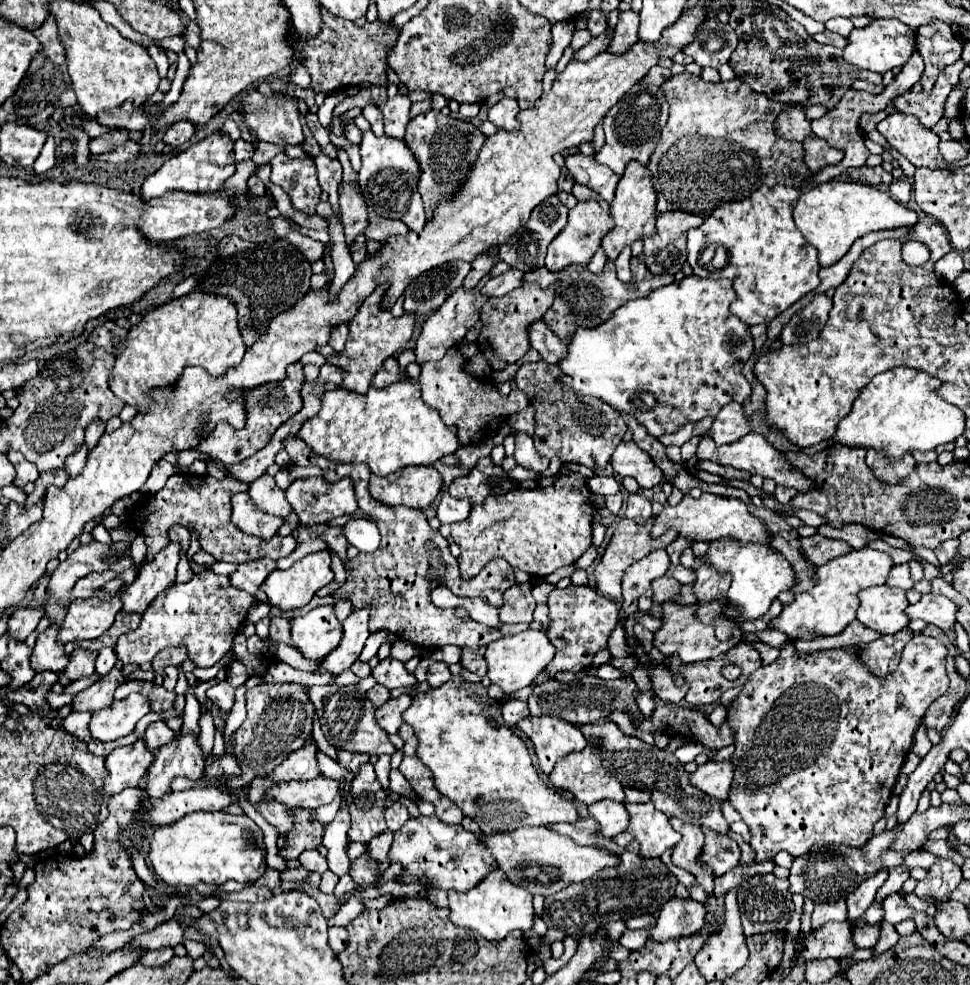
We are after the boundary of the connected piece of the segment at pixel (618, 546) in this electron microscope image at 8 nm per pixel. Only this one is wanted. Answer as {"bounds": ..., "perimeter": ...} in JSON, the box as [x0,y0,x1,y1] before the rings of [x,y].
{"bounds":[594,516,658,600],"perimeter":[[[652,516],[652,518],[646,520],[644,524],[638,524],[638,522],[630,520],[630,518],[622,518],[622,520],[618,522],[618,526],[616,526],[616,530],[614,530],[614,534],[612,534],[612,540],[610,540],[610,544],[608,544],[608,548],[606,548],[606,552],[604,552],[602,560],[600,560],[600,564],[598,564],[596,570],[594,570],[596,588],[598,588],[604,596],[608,596],[608,598],[612,598],[612,600],[620,600],[620,598],[622,598],[622,594],[620,594],[620,582],[622,582],[624,570],[626,570],[630,564],[634,564],[636,560],[648,556],[650,552],[654,552],[654,550],[658,548],[658,544],[654,544],[658,538],[652,538],[652,536],[650,536],[650,528],[652,528],[654,520],[656,520],[656,518]]]}

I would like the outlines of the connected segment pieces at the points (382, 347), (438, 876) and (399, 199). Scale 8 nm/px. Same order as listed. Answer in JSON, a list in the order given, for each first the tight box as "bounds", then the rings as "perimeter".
[{"bounds":[328,284,416,394],"perimeter":[[[386,284],[384,286],[378,286],[358,308],[356,316],[348,322],[348,340],[346,340],[346,346],[340,354],[334,354],[328,358],[330,364],[338,366],[342,372],[344,372],[344,378],[342,378],[342,386],[346,390],[352,390],[352,392],[358,392],[358,394],[364,394],[372,382],[372,376],[374,372],[380,368],[380,364],[390,358],[390,356],[396,356],[406,344],[408,340],[412,338],[412,330],[414,330],[414,320],[416,320],[416,314],[410,314],[406,312],[402,318],[394,318],[388,310],[382,310],[380,308],[380,300],[382,300],[382,292],[386,290]]]},{"bounds":[390,816,498,892],"perimeter":[[[420,816],[410,818],[404,828],[394,834],[394,844],[390,850],[390,862],[402,864],[400,876],[428,876],[432,880],[430,888],[442,890],[458,890],[466,892],[482,882],[490,872],[498,868],[490,850],[482,846],[482,842],[460,824],[450,826],[438,820],[436,816]]]},{"bounds":[358,130,426,228],"perimeter":[[[372,130],[364,132],[362,144],[360,144],[360,154],[362,154],[362,168],[358,172],[360,176],[360,188],[364,184],[364,198],[368,206],[374,208],[374,212],[392,212],[392,218],[402,220],[406,226],[418,226],[424,228],[426,216],[424,216],[424,206],[422,198],[418,192],[418,178],[420,178],[420,164],[410,152],[408,144],[398,138],[390,136],[374,136]]]}]

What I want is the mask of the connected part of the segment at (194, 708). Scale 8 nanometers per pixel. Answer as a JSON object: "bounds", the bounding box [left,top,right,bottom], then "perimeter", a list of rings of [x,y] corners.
{"bounds":[179,684,201,737],"perimeter":[[[196,684],[188,686],[188,692],[186,692],[184,715],[182,717],[183,725],[179,733],[181,736],[188,733],[193,734],[195,737],[200,736],[198,721],[201,714],[201,706],[198,704],[196,696],[194,696],[194,688],[196,688]]]}

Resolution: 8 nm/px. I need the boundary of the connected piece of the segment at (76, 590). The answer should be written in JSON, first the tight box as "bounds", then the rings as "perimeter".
{"bounds":[68,572,118,602],"perimeter":[[[102,572],[102,574],[92,574],[92,576],[84,576],[80,578],[74,588],[70,590],[70,596],[68,596],[68,602],[74,602],[78,598],[86,598],[86,596],[92,596],[92,592],[96,592],[98,588],[102,588],[108,580],[112,578],[118,578],[118,574],[112,574],[112,572]]]}

